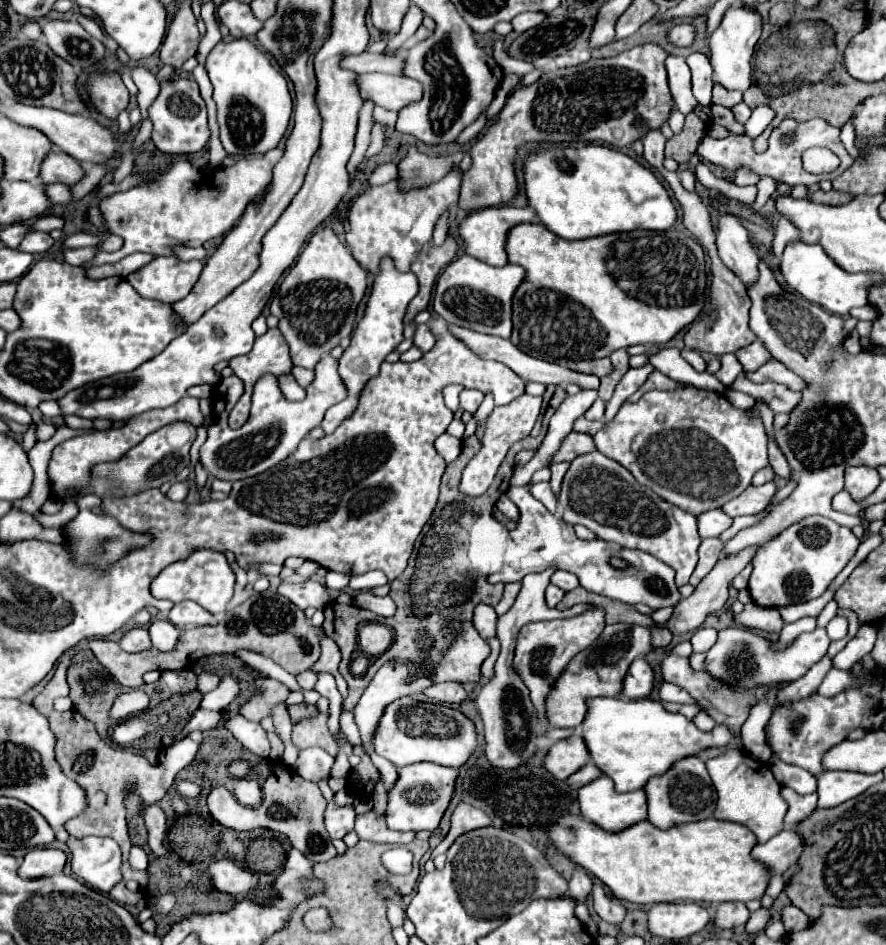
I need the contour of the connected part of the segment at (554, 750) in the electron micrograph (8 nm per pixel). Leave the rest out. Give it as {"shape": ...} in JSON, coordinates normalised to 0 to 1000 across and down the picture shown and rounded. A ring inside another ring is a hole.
{"shape":[[[649,777],[622,789],[620,798],[615,800],[615,813],[620,813],[620,817],[624,817],[629,825],[640,825],[644,819],[651,817],[651,813],[658,813],[665,804],[667,798],[660,783]]]}

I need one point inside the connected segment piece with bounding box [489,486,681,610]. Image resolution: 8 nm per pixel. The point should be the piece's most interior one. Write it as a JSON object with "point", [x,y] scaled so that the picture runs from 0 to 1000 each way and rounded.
{"point":[609,571]}

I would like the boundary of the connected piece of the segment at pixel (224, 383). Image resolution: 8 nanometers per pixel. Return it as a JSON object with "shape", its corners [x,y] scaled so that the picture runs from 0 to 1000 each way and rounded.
{"shape":[[[376,377],[362,379],[356,389],[356,396],[358,396],[356,402],[347,408],[347,419],[337,425],[326,425],[317,417],[313,400],[308,396],[297,396],[292,400],[295,408],[290,408],[286,415],[283,440],[281,440],[279,449],[272,451],[270,455],[261,455],[256,449],[256,442],[258,442],[258,436],[263,434],[267,421],[274,415],[274,406],[265,396],[258,400],[252,400],[240,413],[240,436],[243,436],[245,444],[236,451],[236,461],[225,478],[227,489],[229,489],[231,497],[236,499],[236,504],[265,510],[265,508],[290,504],[290,502],[313,493],[315,489],[319,489],[324,483],[328,483],[335,476],[335,470],[356,451],[362,449],[369,432],[389,423],[389,419],[392,419],[392,411],[380,394],[380,381]]]}

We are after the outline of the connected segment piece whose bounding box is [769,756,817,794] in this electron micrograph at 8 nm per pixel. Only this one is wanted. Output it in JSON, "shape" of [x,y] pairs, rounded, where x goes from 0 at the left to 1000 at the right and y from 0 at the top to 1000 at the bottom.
{"shape":[[[872,800],[868,808],[870,808],[870,815],[872,815],[877,828],[884,830],[884,832],[895,834],[900,840],[915,840],[915,838],[922,836],[922,825],[911,815],[886,808],[886,806],[877,804],[877,800]]]}

